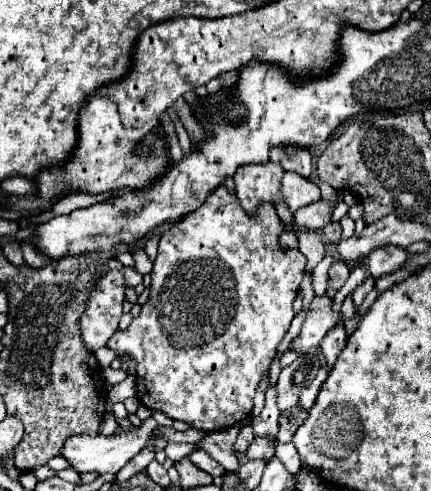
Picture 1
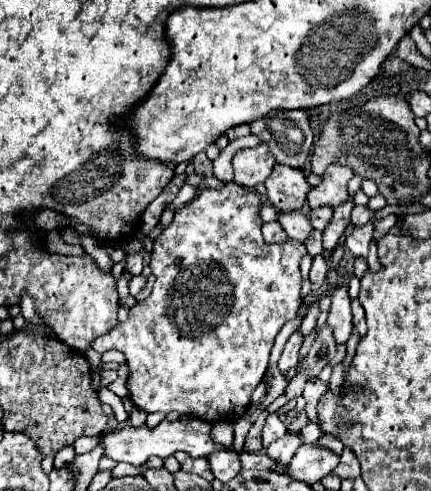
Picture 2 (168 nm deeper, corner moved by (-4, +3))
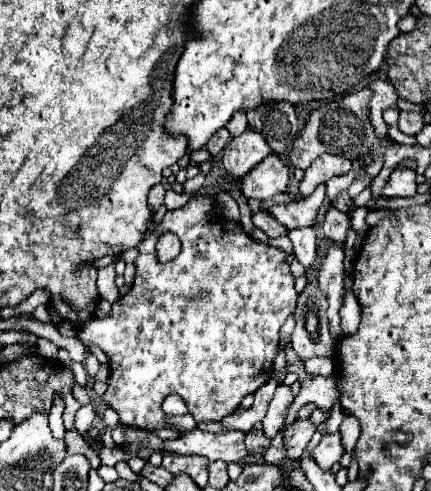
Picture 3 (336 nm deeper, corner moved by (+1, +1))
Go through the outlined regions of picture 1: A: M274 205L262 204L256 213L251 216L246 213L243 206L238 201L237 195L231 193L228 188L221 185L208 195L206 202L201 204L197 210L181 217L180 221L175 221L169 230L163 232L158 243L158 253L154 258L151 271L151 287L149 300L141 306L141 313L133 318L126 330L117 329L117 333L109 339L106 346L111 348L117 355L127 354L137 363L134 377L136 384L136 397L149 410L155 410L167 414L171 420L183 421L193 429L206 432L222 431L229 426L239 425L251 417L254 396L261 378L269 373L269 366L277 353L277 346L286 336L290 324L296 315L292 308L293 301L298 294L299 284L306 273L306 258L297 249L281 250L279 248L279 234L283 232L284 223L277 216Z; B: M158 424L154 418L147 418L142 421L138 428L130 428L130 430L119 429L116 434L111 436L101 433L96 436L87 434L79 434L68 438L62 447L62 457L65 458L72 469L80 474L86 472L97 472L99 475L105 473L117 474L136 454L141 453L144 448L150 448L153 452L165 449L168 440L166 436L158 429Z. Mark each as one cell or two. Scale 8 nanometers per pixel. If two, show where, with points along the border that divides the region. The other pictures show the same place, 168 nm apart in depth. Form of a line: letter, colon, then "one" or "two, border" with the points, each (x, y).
A: one
B: one

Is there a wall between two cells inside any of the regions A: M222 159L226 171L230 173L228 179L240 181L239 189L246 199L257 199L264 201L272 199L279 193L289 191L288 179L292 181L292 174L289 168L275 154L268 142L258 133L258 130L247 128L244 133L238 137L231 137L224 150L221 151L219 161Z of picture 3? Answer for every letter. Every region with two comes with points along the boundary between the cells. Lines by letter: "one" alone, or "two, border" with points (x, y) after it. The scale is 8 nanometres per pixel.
A: two, border (273, 153), (264, 157), (238, 180)

